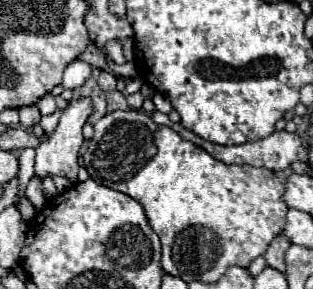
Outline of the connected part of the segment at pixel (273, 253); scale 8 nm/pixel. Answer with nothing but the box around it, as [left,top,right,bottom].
[265,234,291,272]

